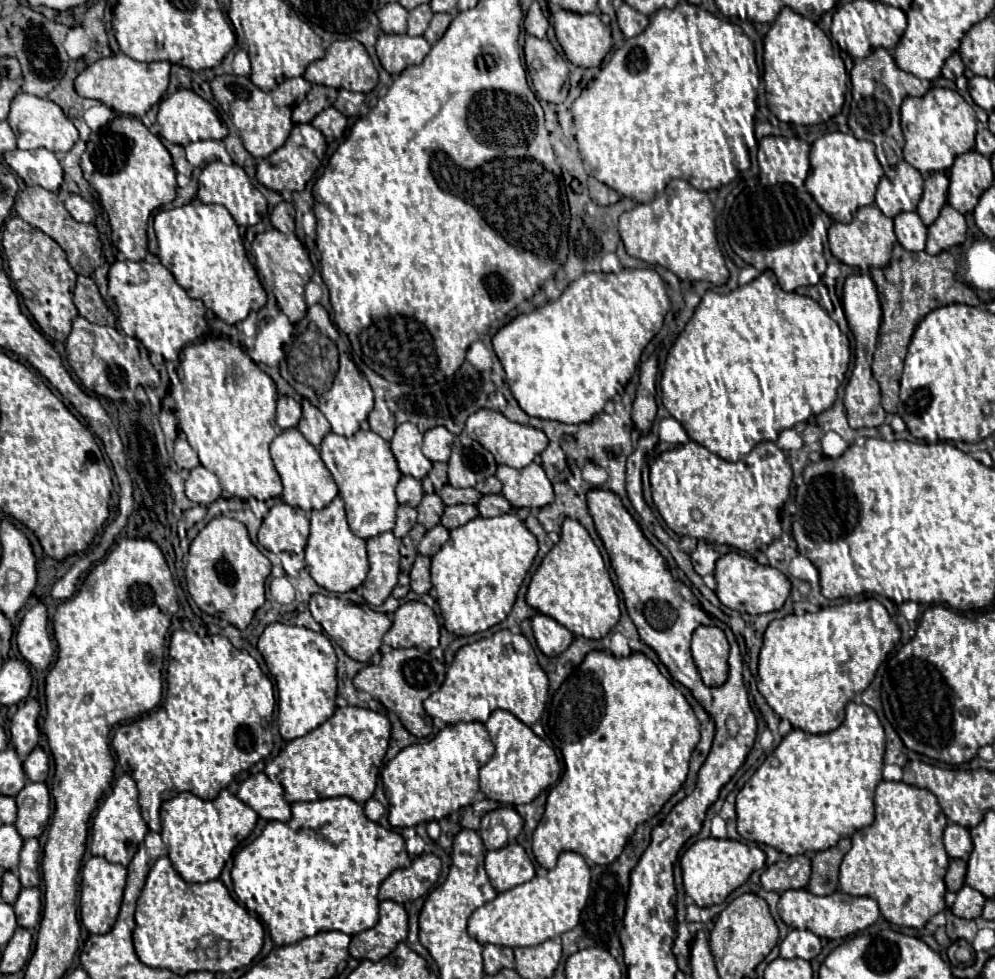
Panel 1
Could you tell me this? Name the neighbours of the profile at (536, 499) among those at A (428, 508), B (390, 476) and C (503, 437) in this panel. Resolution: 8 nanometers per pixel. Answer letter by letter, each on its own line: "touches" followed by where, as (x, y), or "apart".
A: apart
B: apart
C: touches (514, 467)

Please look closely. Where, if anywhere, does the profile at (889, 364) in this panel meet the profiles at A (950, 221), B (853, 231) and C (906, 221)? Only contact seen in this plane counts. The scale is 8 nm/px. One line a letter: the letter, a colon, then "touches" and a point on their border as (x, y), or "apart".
A: touches (936, 254)
B: touches (889, 262)
C: touches (908, 249)

